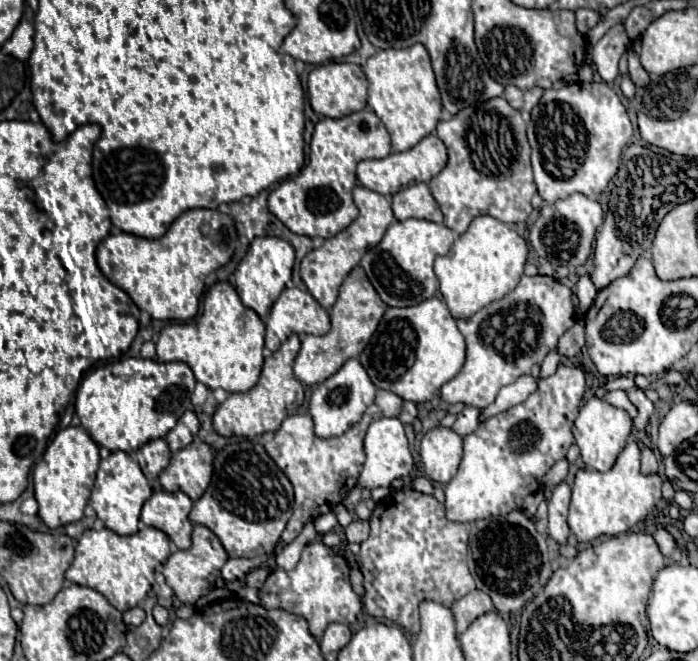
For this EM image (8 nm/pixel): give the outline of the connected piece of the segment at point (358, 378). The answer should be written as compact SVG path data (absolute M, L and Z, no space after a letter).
M348 360L338 374L330 376L326 382L318 384L310 398L310 416L314 420L314 432L320 438L332 438L344 434L348 428L360 422L364 410L374 402L376 386L368 378L364 366L358 360Z

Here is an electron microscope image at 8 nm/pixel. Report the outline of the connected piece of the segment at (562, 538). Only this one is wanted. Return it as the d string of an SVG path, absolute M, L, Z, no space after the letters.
M560 482L548 500L548 534L558 544L566 544L570 534L570 528L566 524L568 504L570 504L570 486L566 482Z

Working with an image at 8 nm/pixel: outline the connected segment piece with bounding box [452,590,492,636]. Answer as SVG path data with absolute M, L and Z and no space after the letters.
M472 590L466 594L466 598L460 598L452 606L452 614L456 620L456 634L460 636L478 616L492 610L492 602L488 594L482 594L480 590Z

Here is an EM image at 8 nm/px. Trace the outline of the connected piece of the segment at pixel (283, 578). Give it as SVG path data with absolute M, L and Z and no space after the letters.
M314 540L306 544L302 550L302 558L298 566L290 572L278 568L274 570L264 586L260 588L260 606L270 608L280 608L298 616L304 616L310 632L314 634L316 640L322 638L324 630L332 622L342 622L342 624L354 624L358 616L362 614L362 600L360 596L352 590L350 584L350 566L346 558L338 552L334 552L330 546L326 546L322 540Z

